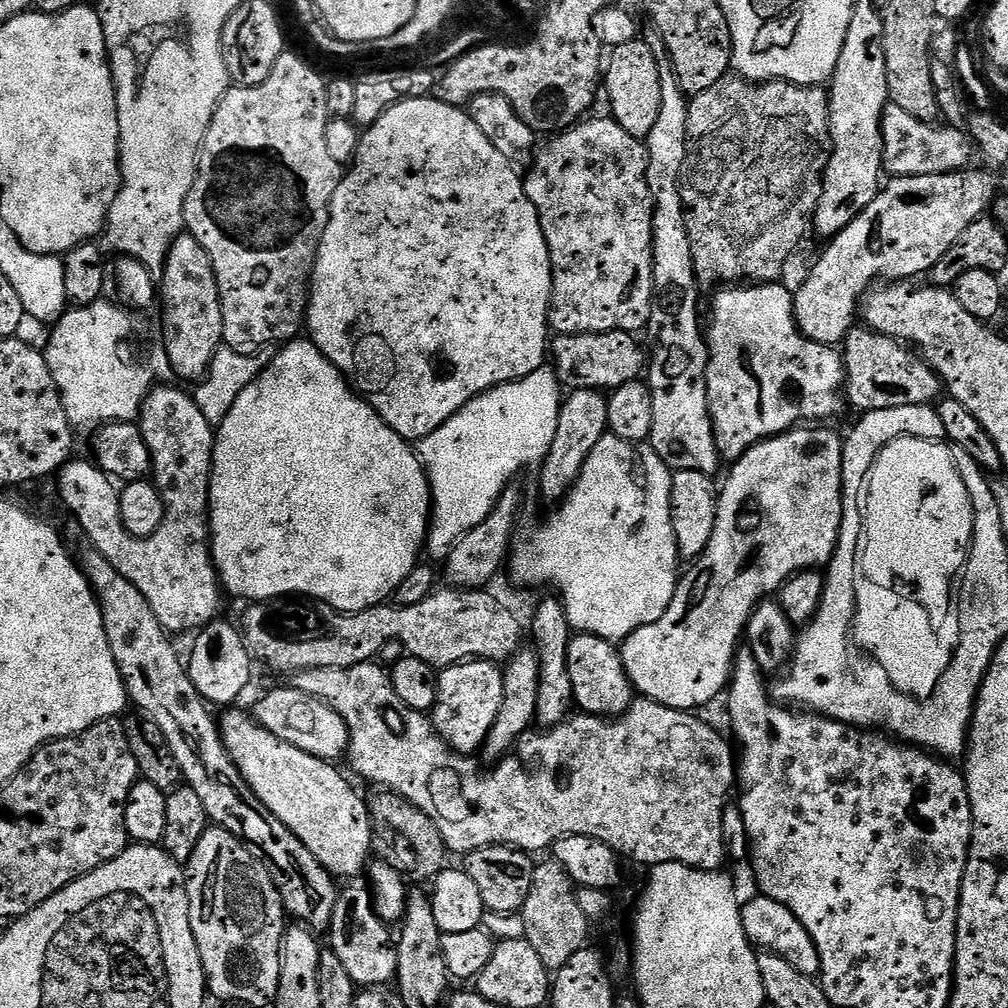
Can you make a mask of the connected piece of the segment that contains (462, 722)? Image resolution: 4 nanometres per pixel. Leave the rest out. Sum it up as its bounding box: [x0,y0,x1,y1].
[430,660,504,754]

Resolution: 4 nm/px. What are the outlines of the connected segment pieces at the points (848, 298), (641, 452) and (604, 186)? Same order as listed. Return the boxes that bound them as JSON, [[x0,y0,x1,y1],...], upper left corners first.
[[794,170,998,345],[510,434,682,642],[523,118,652,336]]

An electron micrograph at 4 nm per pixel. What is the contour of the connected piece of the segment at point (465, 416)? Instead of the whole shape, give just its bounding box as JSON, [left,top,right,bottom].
[418,366,562,561]

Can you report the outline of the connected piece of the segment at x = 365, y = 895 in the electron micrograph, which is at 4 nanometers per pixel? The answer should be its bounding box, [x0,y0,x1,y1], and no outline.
[330,887,399,990]

